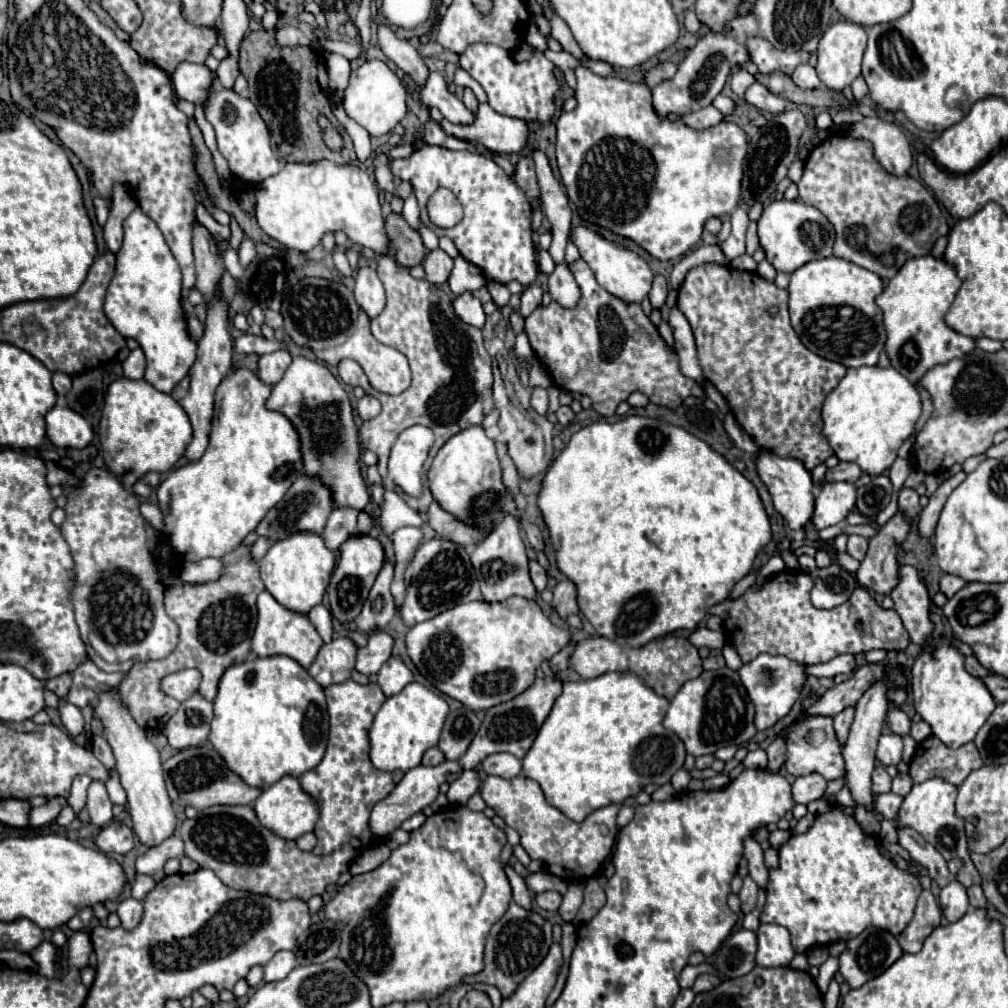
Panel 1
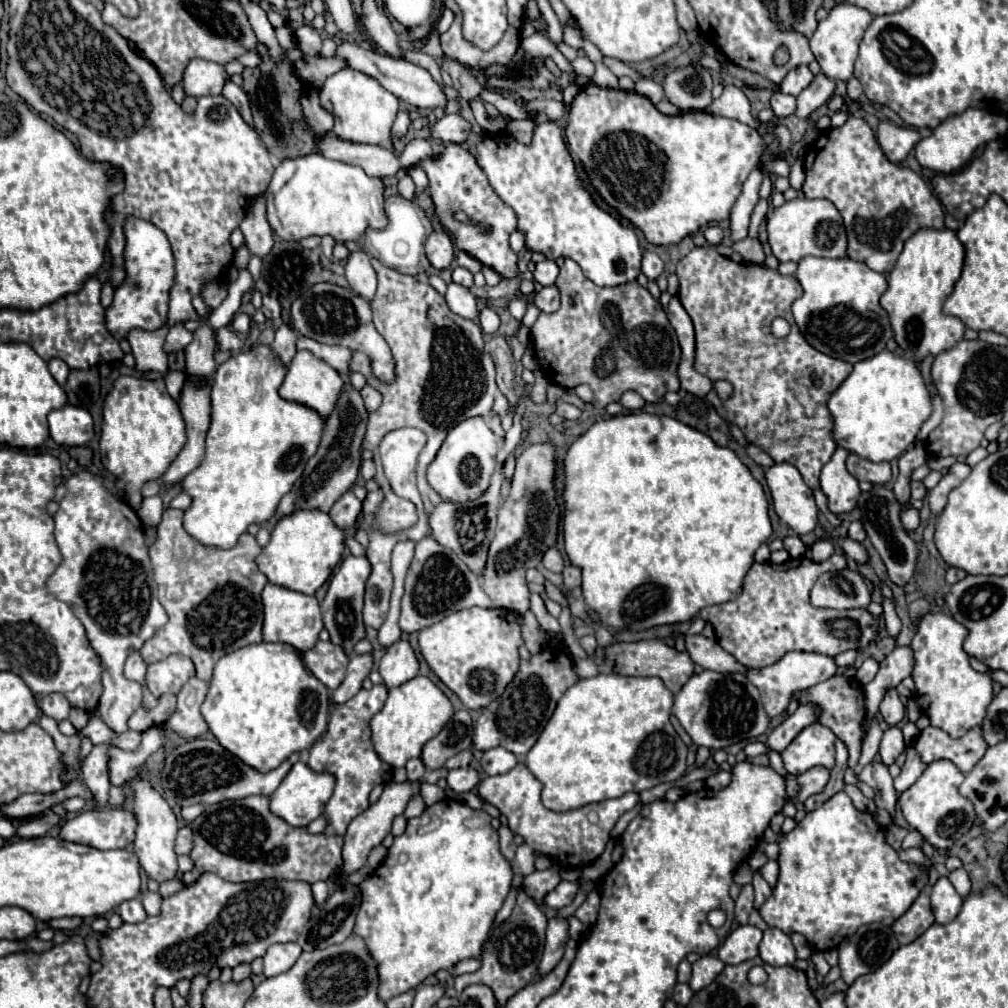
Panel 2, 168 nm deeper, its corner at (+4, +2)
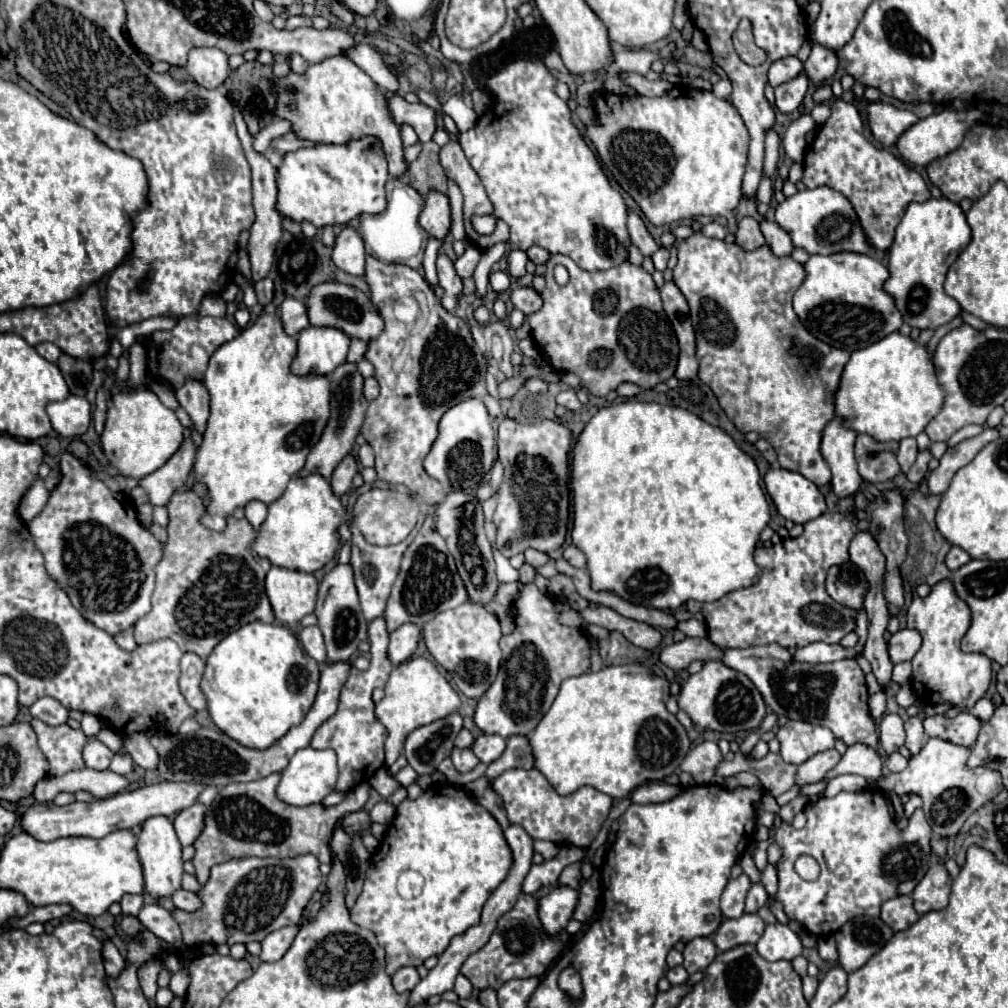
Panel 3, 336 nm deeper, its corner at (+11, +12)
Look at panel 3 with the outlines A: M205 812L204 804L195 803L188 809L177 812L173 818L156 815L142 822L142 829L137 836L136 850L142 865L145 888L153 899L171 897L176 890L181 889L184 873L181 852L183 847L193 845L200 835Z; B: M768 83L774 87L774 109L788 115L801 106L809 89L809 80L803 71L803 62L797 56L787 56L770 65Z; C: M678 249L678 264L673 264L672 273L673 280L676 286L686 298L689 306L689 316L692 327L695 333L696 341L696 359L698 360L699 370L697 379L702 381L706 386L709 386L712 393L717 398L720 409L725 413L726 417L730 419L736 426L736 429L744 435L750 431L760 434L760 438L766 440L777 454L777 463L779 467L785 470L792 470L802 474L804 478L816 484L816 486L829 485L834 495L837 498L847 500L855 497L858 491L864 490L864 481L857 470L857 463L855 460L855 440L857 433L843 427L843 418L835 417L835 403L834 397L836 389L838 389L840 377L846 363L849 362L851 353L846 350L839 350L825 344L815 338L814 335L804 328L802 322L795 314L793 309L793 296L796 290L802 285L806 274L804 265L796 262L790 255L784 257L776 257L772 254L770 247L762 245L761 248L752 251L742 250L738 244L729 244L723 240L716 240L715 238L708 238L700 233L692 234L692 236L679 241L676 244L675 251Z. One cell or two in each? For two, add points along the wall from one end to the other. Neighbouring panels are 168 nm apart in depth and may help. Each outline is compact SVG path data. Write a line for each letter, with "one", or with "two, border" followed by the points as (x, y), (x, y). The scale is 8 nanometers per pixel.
A: two, border (172, 818), (173, 829), (182, 847)
B: two, border (803, 71), (790, 80), (774, 87)
C: two, border (835, 417), (821, 431), (819, 446), (821, 456), (829, 468), (829, 484)

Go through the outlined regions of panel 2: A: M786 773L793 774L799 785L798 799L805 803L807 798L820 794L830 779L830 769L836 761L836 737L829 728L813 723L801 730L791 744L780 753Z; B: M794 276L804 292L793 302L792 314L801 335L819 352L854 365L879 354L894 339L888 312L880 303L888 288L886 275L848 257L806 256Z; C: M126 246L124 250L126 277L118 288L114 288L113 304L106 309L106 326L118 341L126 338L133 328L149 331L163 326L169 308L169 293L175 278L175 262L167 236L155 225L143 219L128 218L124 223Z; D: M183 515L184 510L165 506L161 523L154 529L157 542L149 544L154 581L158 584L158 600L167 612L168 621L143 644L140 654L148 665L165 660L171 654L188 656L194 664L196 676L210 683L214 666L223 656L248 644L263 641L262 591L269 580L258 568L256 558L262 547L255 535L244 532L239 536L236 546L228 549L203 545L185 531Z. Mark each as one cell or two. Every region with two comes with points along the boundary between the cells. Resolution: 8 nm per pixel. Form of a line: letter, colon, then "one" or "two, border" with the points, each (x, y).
A: two, border (829, 769), (822, 765), (814, 765), (795, 776)
B: one
C: one
D: one

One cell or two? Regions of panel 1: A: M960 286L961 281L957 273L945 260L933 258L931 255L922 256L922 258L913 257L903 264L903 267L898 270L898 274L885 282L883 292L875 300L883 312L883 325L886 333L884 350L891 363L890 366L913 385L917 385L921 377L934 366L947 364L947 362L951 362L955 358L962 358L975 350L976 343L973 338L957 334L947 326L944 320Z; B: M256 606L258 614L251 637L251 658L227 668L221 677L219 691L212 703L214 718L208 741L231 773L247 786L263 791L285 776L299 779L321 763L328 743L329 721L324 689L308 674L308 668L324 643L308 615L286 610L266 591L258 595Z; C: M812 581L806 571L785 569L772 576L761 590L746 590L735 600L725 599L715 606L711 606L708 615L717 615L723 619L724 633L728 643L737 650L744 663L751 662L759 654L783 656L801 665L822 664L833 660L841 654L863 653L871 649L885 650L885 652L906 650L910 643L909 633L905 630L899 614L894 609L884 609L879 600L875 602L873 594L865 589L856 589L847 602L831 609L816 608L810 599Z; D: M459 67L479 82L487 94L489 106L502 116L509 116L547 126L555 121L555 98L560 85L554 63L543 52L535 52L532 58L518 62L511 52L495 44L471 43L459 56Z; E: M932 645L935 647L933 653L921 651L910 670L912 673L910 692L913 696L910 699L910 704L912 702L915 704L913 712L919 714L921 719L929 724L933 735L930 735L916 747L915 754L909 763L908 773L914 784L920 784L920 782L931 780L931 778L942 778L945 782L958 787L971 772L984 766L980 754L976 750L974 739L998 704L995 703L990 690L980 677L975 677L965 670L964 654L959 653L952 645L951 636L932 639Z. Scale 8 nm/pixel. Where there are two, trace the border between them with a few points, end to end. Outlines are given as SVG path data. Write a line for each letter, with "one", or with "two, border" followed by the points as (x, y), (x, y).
A: one
B: two, border (251, 656), (265, 657), (282, 654), (294, 659), (307, 670)
C: one
D: one
E: two, border (933, 735), (952, 748), (959, 747), (969, 741), (973, 742)

